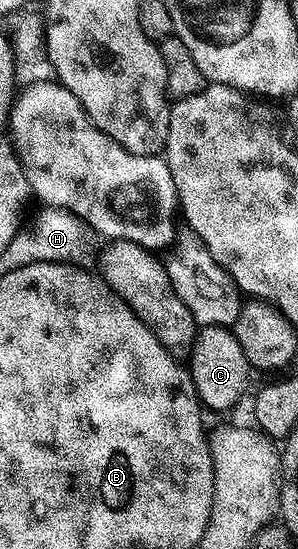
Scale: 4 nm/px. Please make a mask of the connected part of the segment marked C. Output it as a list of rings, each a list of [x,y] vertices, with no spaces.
[[[200,327],[191,343],[189,359],[189,379],[194,395],[204,409],[212,408],[215,412],[223,412],[242,398],[243,391],[247,388],[249,365],[231,328]]]

